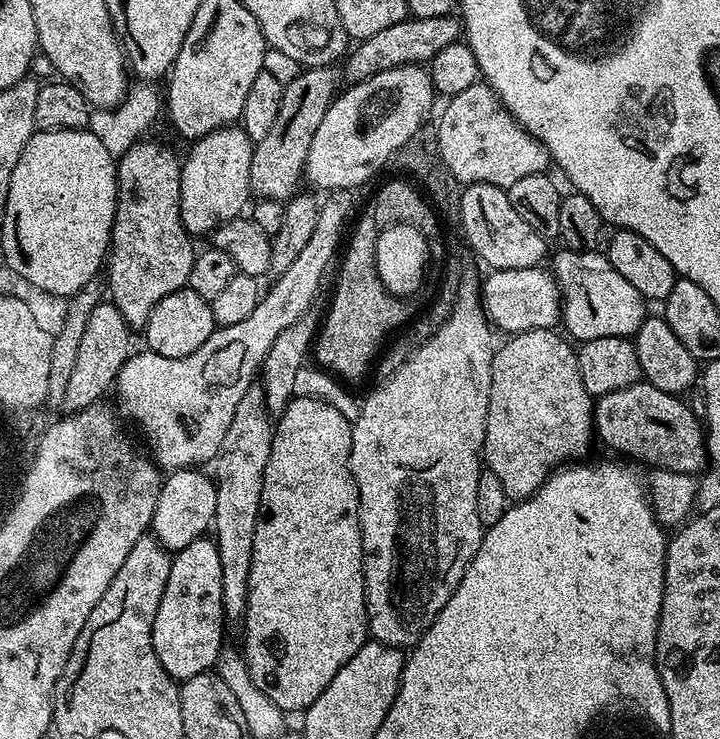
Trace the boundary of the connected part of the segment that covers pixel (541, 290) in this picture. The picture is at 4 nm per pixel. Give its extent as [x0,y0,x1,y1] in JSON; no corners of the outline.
[482,267,562,334]

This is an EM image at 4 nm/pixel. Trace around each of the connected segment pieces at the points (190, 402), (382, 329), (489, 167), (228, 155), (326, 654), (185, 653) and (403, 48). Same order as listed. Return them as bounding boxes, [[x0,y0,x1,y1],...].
[[114,189,355,470],[314,214,420,382],[438,82,549,190],[180,126,254,238],[242,397,370,714],[152,538,226,680],[342,14,461,86]]

